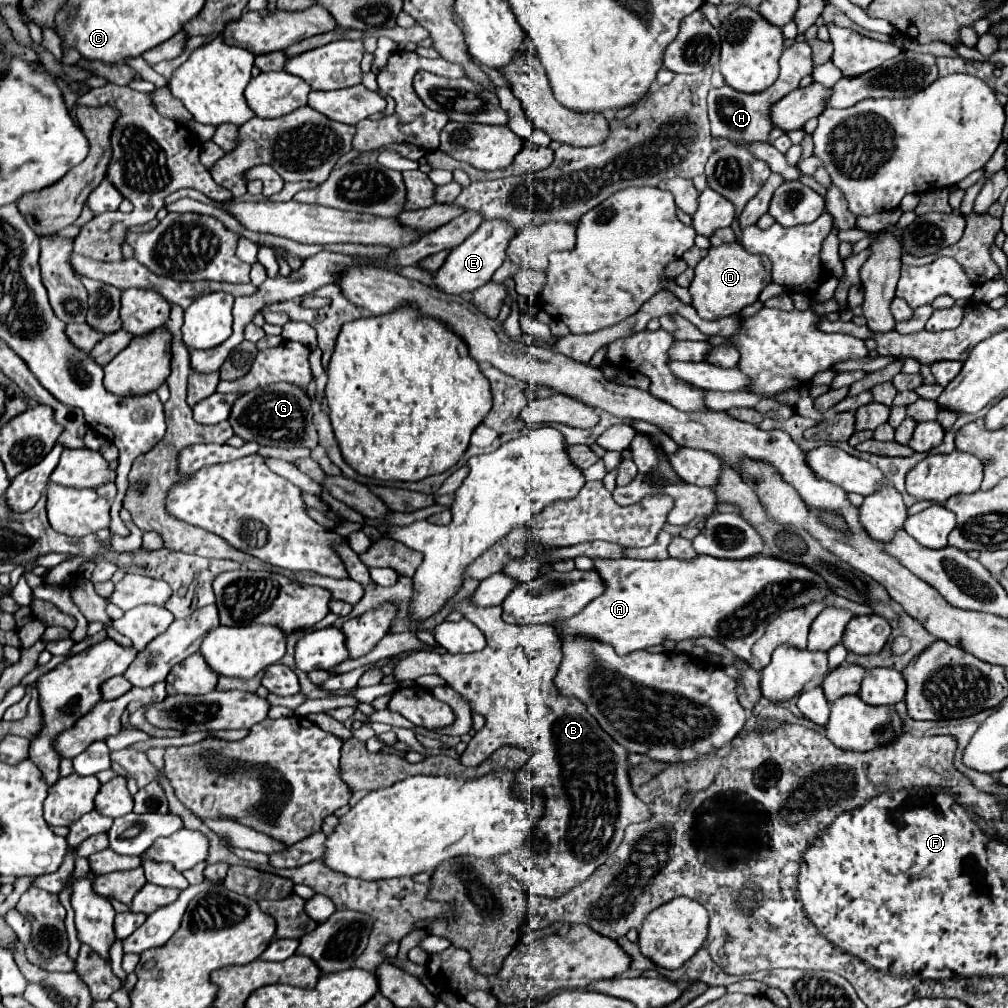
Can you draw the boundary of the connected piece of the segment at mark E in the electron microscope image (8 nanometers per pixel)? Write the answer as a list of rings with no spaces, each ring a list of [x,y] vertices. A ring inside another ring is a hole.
[[[504,219],[484,221],[462,245],[458,245],[456,249],[450,251],[446,263],[436,273],[436,285],[444,293],[462,295],[462,293],[472,293],[476,287],[480,287],[486,281],[490,281],[492,275],[494,275],[494,271],[504,263],[508,243],[516,235],[516,231],[518,229],[512,227],[512,225],[508,225],[508,221],[504,221]]]

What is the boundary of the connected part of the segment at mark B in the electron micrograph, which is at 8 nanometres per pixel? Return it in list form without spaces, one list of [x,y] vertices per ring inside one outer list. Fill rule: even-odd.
[[[472,595],[462,599],[456,611],[482,629],[488,645],[478,653],[468,654],[417,651],[396,665],[394,677],[404,681],[436,673],[470,701],[472,711],[486,717],[486,725],[472,737],[466,751],[460,755],[464,765],[480,765],[502,745],[516,745],[532,751],[530,761],[518,773],[514,789],[524,799],[532,793],[542,793],[546,797],[544,817],[522,847],[488,860],[494,861],[502,873],[508,873],[524,887],[525,923],[529,893],[560,897],[560,893],[588,879],[598,865],[616,851],[626,825],[648,819],[648,807],[630,787],[628,751],[600,729],[598,721],[580,699],[558,691],[554,683],[562,661],[558,627],[550,623],[510,625],[502,619],[500,605],[478,607]],[[534,839],[546,839],[550,847],[542,853],[534,853],[531,850],[536,849],[532,843]]]

